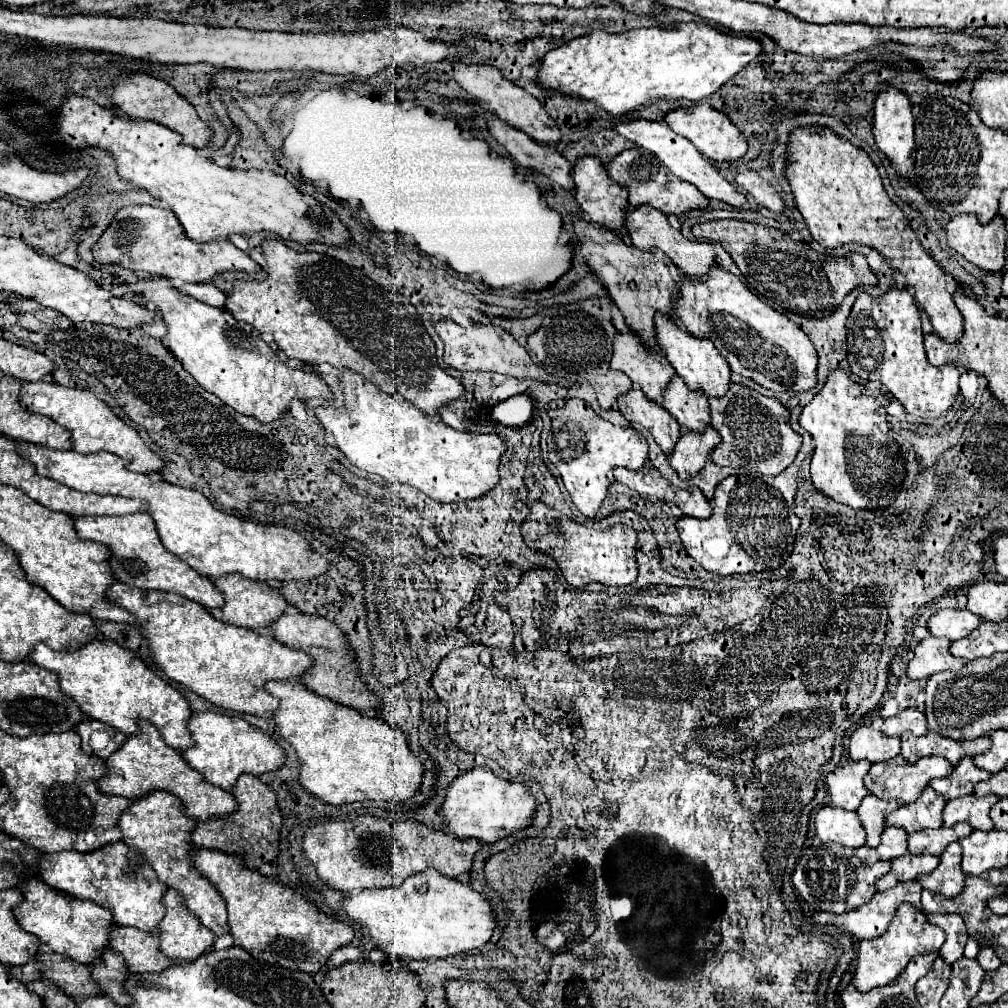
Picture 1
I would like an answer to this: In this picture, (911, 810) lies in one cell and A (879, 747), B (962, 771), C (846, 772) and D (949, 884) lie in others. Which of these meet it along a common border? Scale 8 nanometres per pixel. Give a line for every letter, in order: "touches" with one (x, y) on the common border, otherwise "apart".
A: apart
B: touches (937, 792)
C: apart
D: apart

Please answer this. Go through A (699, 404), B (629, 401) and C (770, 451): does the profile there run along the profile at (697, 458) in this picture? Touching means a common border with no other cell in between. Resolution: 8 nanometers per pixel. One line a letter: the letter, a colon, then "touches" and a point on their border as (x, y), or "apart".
A: touches (695, 432)
B: touches (676, 444)
C: touches (720, 440)

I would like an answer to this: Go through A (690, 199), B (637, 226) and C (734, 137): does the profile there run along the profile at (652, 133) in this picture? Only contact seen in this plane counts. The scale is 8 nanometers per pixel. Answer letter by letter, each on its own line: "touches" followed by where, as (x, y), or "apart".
A: touches (672, 172)
B: apart
C: touches (688, 141)

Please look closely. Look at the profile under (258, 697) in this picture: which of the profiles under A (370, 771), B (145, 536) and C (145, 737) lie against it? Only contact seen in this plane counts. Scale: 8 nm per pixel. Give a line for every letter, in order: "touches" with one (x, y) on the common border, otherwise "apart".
A: touches (275, 695)
B: touches (164, 591)
C: apart

